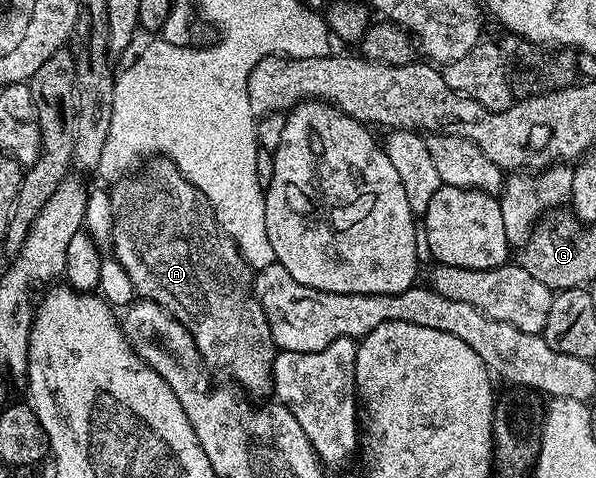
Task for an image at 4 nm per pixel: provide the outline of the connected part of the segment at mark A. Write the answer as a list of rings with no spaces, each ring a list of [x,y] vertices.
[[[158,159],[155,161],[158,162],[156,162],[155,165],[148,166],[146,173],[140,174],[139,177],[131,176],[129,179],[123,179],[109,190],[111,206],[114,209],[114,228],[112,236],[112,244],[114,243],[114,253],[116,255],[114,257],[117,263],[127,272],[128,277],[134,284],[135,294],[137,294],[139,298],[159,305],[164,311],[171,313],[171,315],[190,332],[207,370],[214,372],[215,369],[216,372],[223,373],[228,379],[226,380],[227,382],[241,387],[247,394],[255,393],[258,397],[264,396],[266,392],[269,394],[274,383],[276,346],[274,344],[272,331],[270,330],[269,320],[265,315],[265,309],[255,294],[255,278],[252,276],[252,270],[250,266],[246,264],[246,260],[243,259],[242,252],[238,250],[238,244],[222,229],[222,225],[218,222],[214,214],[214,208],[206,202],[204,194],[202,194],[199,189],[194,188],[194,184],[175,167],[173,161],[169,159]]]

